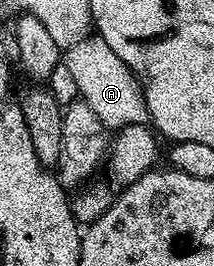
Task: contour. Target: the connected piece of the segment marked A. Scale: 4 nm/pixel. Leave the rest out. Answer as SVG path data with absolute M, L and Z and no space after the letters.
M89 34L81 42L66 49L65 63L69 74L73 74L77 82L79 99L84 100L89 110L97 114L97 118L101 118L108 130L148 123L147 107L139 79L129 66L125 66L125 62L121 62L121 58L117 58L117 54L113 54L109 42L102 40L98 34Z

